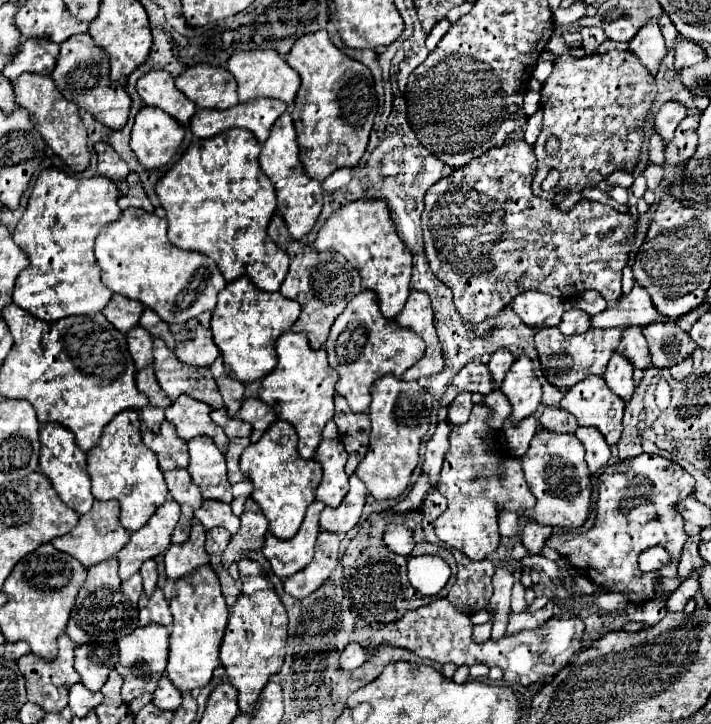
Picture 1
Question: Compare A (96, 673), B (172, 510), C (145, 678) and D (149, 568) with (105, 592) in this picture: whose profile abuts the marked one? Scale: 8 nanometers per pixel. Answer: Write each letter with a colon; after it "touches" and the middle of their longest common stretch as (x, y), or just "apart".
A: touches (96, 640)
B: touches (118, 571)
C: touches (126, 635)
D: touches (142, 581)

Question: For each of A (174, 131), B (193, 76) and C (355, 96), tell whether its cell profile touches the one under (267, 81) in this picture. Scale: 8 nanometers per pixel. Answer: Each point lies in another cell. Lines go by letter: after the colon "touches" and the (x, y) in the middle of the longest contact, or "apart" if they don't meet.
A: apart
B: touches (235, 81)
C: touches (299, 77)

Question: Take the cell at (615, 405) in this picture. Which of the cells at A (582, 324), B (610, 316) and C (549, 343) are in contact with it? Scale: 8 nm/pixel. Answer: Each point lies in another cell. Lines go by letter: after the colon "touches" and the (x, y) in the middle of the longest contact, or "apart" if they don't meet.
A: apart
B: apart
C: touches (585, 377)

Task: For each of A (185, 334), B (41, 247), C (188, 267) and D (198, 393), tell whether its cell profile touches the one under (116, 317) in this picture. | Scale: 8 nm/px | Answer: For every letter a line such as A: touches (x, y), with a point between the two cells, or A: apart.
A: apart
B: touches (108, 303)
C: touches (129, 298)
D: apart

